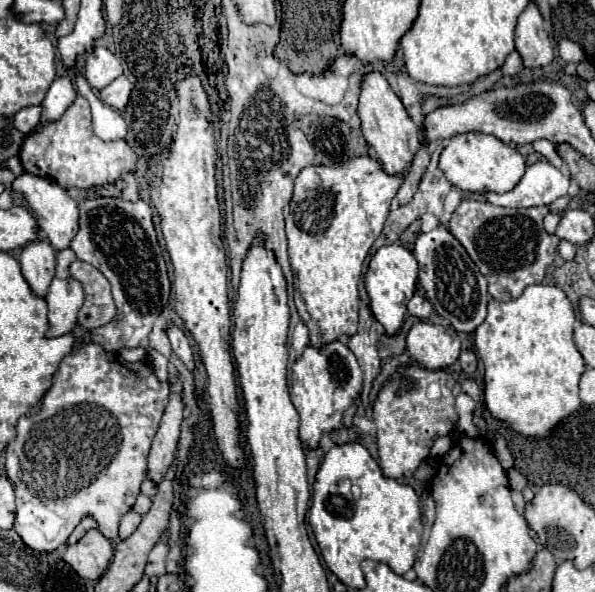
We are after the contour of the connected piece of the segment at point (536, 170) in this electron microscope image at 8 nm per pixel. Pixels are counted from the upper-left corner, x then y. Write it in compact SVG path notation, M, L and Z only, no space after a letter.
M538 161L526 167L520 183L508 193L484 193L484 199L500 207L534 207L550 205L552 201L568 195L570 179L550 165L548 161Z

